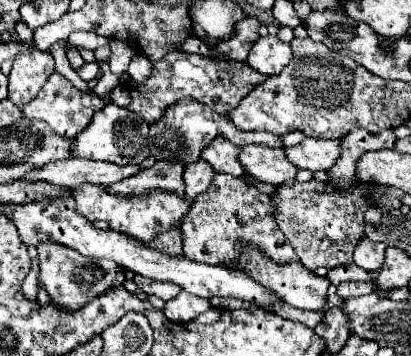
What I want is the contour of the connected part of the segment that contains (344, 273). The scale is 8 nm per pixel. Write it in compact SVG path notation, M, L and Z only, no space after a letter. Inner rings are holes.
M344 264L344 266L336 266L328 272L326 276L334 286L338 286L340 282L346 282L346 280L354 280L354 282L368 282L372 286L376 287L376 278L368 272L364 272L360 266L356 264Z

